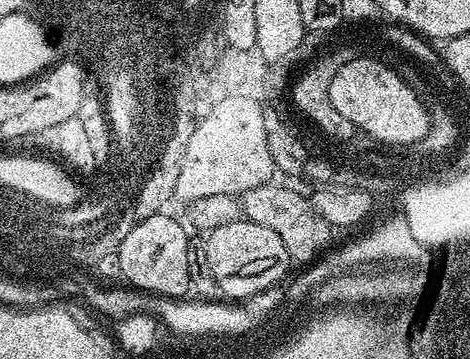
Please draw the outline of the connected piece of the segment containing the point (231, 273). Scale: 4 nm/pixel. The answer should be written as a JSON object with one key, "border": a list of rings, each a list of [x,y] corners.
{"border":[[[241,217],[230,224],[222,224],[220,227],[213,227],[207,232],[208,240],[204,243],[204,259],[208,262],[208,271],[212,274],[214,282],[220,286],[219,293],[225,300],[242,300],[252,294],[262,293],[268,287],[281,282],[283,275],[288,271],[290,258],[285,245],[274,230],[266,225],[256,224],[254,220]]]}

